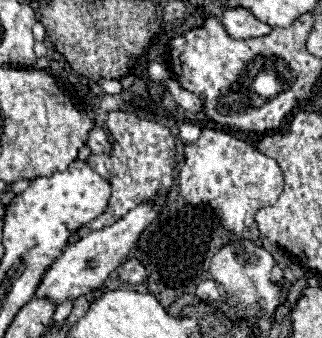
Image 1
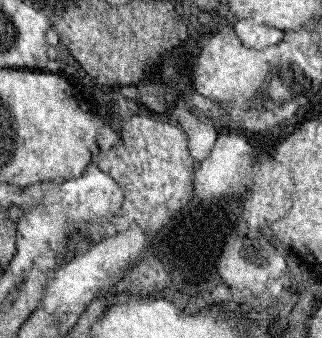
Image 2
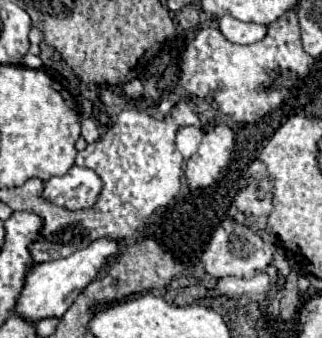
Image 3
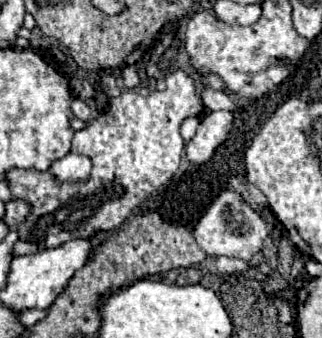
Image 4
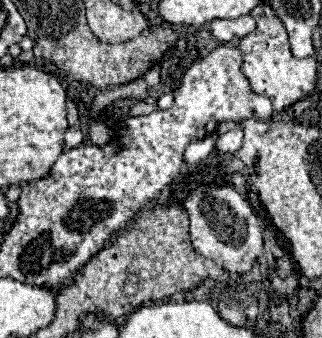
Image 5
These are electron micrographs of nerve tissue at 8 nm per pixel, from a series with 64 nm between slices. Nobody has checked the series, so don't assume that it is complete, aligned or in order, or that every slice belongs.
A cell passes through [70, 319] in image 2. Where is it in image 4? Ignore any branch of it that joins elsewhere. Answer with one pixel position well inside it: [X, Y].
[30, 317]

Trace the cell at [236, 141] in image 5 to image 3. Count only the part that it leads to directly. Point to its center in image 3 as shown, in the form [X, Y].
[206, 167]

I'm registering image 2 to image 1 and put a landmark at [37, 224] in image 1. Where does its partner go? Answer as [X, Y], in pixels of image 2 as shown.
[50, 228]

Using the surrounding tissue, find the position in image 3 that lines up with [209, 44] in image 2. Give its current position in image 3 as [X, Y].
[194, 39]

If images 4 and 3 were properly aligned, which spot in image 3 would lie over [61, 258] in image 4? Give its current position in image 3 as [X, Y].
[64, 276]

